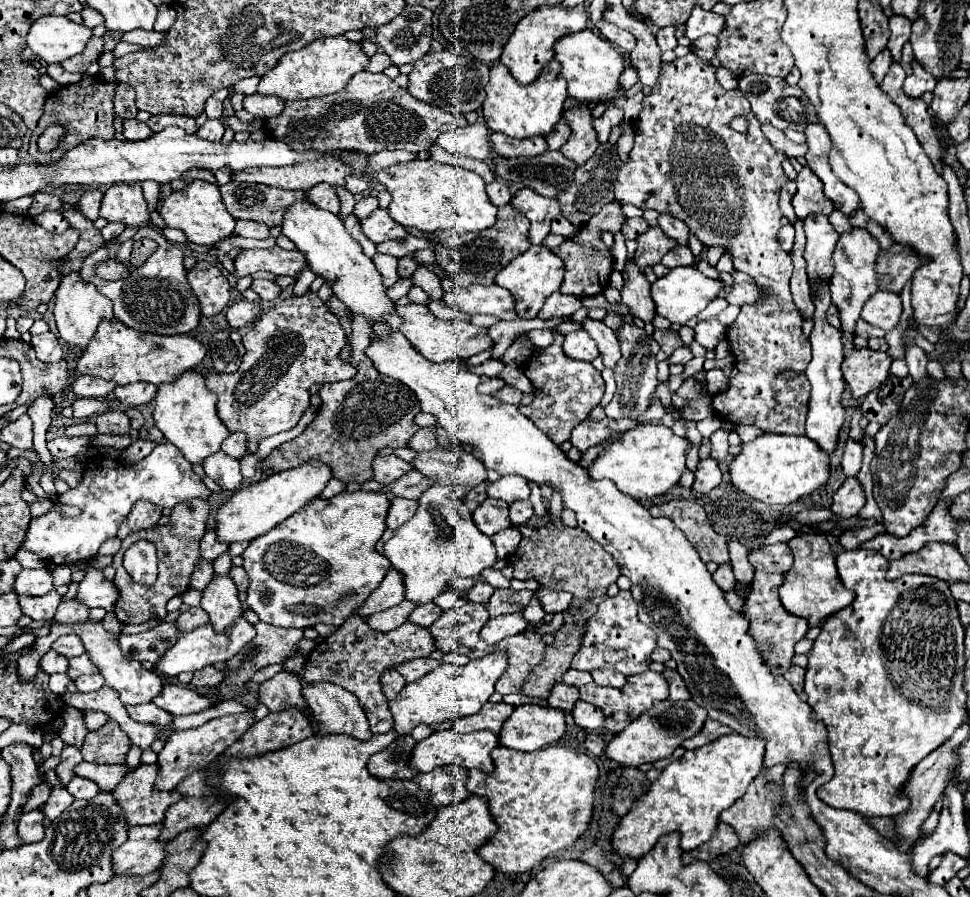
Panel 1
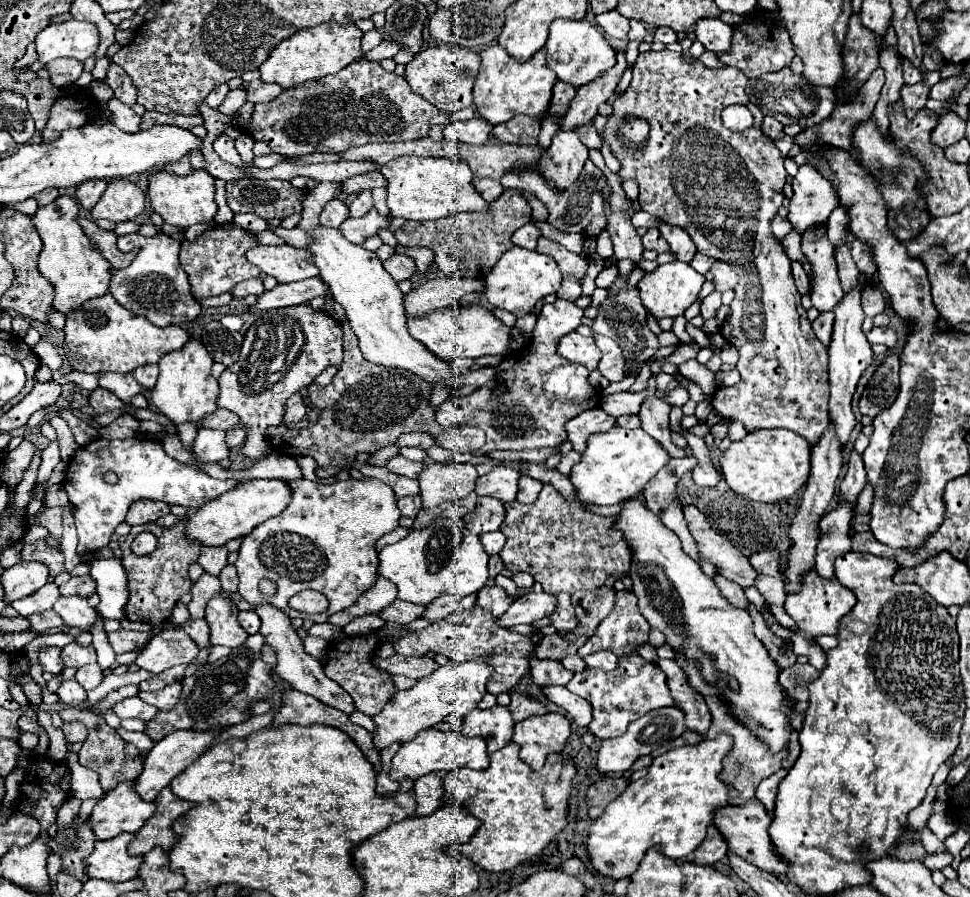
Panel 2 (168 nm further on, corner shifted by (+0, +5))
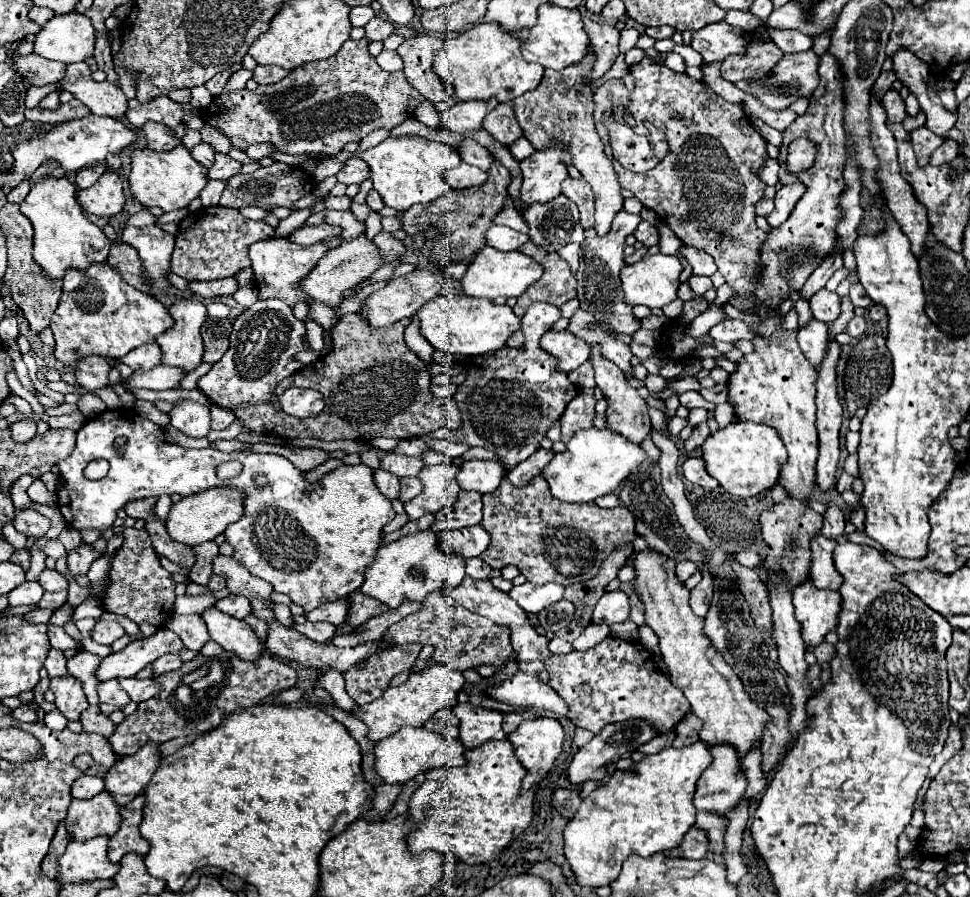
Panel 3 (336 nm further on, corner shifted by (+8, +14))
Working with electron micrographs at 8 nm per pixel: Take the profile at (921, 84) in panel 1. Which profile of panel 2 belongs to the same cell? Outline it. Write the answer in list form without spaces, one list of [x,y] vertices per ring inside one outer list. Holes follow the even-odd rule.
[[[925,80],[913,84],[913,86],[903,86],[901,88],[901,100],[905,106],[905,114],[907,118],[913,118],[917,114],[917,110],[921,110],[925,106],[929,98],[929,86],[925,84]]]

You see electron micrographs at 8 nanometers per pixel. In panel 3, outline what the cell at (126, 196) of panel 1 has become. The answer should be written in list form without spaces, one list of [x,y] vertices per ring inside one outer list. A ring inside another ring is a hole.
[[[105,171],[95,185],[85,191],[77,191],[75,197],[85,213],[99,217],[113,217],[125,205],[123,185],[115,171]]]

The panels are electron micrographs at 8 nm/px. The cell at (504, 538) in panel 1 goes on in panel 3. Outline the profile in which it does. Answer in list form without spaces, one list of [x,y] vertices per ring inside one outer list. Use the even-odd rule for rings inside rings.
[[[479,525],[465,527],[459,531],[443,531],[437,535],[437,539],[443,551],[455,553],[455,557],[465,557],[465,559],[479,557],[489,545],[489,535]]]

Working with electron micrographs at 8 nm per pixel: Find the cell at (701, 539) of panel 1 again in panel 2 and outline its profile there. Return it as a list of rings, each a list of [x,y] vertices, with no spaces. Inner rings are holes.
[[[685,504],[683,514],[687,526],[695,538],[701,562],[711,562],[719,568],[723,576],[737,582],[739,586],[753,586],[757,572],[749,564],[749,560],[721,534],[717,534],[705,520],[703,512],[695,506]]]

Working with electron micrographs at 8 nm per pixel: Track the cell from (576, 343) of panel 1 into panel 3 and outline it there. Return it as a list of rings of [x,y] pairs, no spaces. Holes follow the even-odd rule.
[[[547,331],[541,337],[541,347],[557,359],[557,369],[563,373],[569,373],[583,365],[589,359],[591,351],[585,341],[577,339],[569,331]]]

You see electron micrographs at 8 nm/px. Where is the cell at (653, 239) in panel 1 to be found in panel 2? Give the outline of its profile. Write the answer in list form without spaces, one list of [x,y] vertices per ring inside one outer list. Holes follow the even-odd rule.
[[[649,228],[647,234],[643,236],[643,248],[645,250],[655,250],[655,252],[667,252],[669,244],[667,244],[667,240],[661,236],[661,232],[657,228]]]

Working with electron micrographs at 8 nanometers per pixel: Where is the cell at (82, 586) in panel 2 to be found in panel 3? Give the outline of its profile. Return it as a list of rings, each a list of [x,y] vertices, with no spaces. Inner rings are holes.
[[[81,543],[79,547],[71,549],[69,555],[67,555],[67,565],[69,565],[69,571],[71,575],[79,575],[79,573],[87,573],[91,563],[101,557],[103,553],[95,551],[93,545],[87,545],[87,543]]]

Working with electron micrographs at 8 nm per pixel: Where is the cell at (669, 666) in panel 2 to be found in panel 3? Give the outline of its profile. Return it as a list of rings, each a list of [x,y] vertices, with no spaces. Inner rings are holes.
[[[689,713],[677,727],[675,727],[675,733],[677,733],[677,739],[673,741],[673,747],[675,749],[681,749],[681,747],[687,747],[687,745],[693,745],[695,741],[699,741],[699,729],[701,729],[701,721]]]

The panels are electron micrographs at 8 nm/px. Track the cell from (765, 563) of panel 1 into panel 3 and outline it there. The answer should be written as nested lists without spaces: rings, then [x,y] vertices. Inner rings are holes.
[[[741,551],[741,553],[735,553],[735,561],[737,561],[739,565],[745,565],[745,567],[755,569],[761,559],[759,559],[759,555],[757,555],[755,551]]]

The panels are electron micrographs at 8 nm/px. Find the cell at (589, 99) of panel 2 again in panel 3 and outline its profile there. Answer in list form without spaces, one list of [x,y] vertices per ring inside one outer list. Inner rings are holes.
[[[581,9],[581,19],[585,23],[585,31],[597,55],[593,65],[593,75],[591,75],[591,79],[595,81],[611,69],[615,57],[619,55],[619,29],[615,29],[605,21],[597,21],[601,17],[593,17],[589,11],[583,9]]]

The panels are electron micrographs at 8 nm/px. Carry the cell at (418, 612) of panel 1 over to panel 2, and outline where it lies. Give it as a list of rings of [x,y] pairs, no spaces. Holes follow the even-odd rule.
[[[395,600],[391,606],[383,608],[379,614],[385,622],[397,622],[397,624],[409,624],[413,622],[415,618],[423,616],[425,612],[425,606],[415,606],[415,604],[409,604],[409,602],[403,602],[403,600]]]

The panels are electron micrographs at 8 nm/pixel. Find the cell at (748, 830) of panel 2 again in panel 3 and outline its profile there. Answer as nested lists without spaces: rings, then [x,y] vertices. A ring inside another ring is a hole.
[[[715,745],[709,751],[713,763],[697,781],[695,807],[723,815],[743,801],[747,779],[739,773],[739,757],[735,757],[731,745]]]

